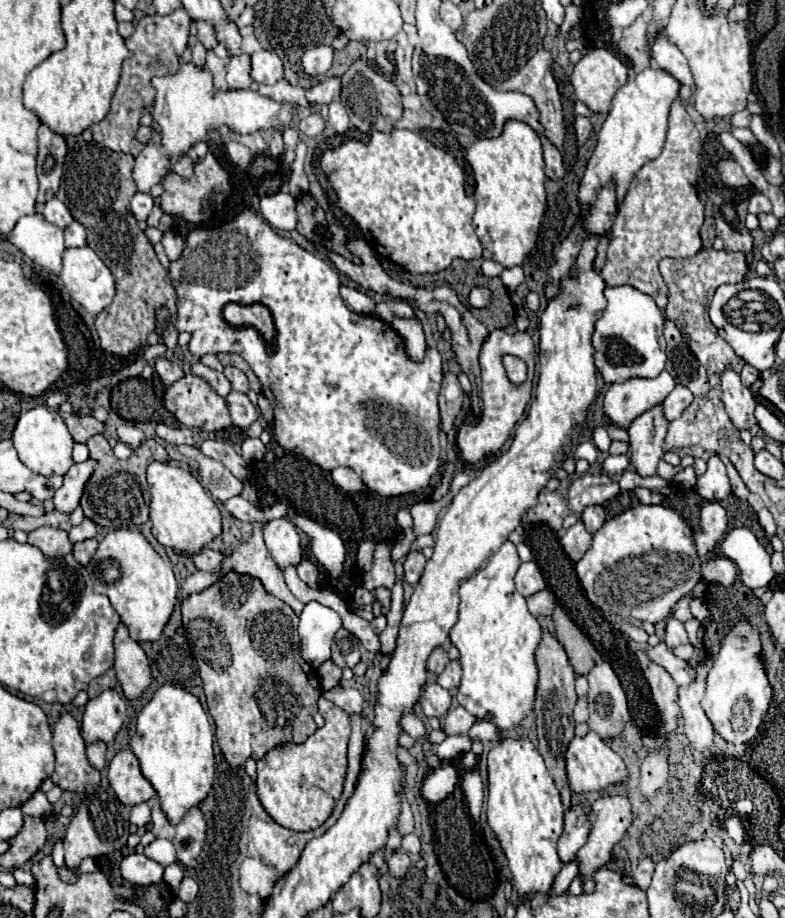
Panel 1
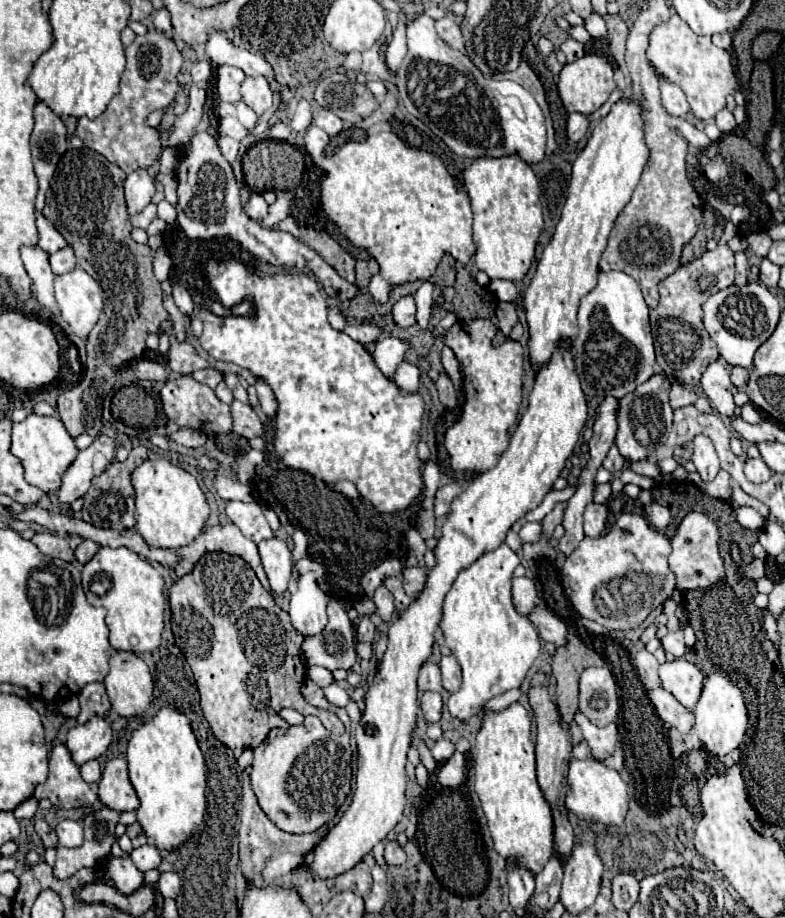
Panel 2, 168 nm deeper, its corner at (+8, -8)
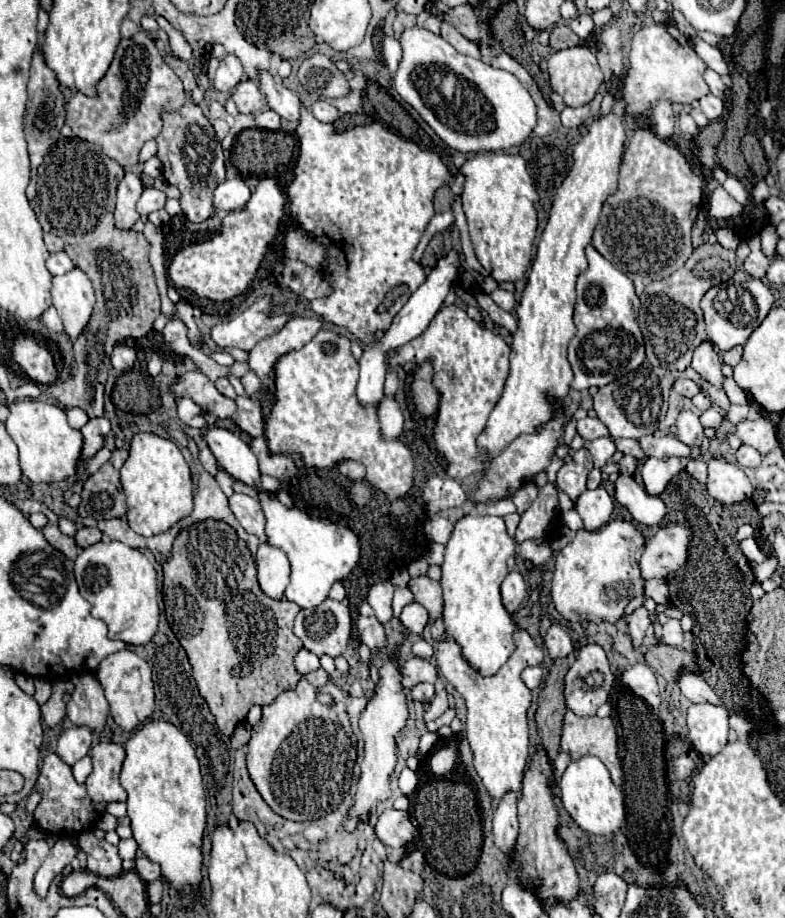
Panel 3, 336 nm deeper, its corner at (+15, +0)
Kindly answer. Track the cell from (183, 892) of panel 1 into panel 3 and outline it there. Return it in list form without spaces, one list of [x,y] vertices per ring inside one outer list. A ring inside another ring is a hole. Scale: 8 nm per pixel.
[[[139,856],[139,860],[137,860],[137,874],[145,882],[161,880],[161,866],[157,862],[151,862],[147,856]]]

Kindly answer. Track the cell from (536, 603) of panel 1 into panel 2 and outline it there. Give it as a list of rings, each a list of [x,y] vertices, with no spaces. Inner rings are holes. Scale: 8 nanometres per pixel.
[[[534,608],[534,612],[528,618],[538,626],[538,632],[546,642],[552,642],[556,646],[564,646],[568,642],[566,624],[560,618],[556,618],[552,612],[544,608]]]

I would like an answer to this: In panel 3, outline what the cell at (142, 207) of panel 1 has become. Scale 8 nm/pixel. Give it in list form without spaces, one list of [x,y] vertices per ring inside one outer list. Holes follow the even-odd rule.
[[[147,188],[143,194],[141,194],[141,198],[139,198],[139,202],[137,202],[137,212],[141,214],[141,218],[147,218],[151,212],[155,212],[155,210],[161,210],[163,206],[165,206],[165,192],[161,192],[161,190],[155,190],[155,188]]]

